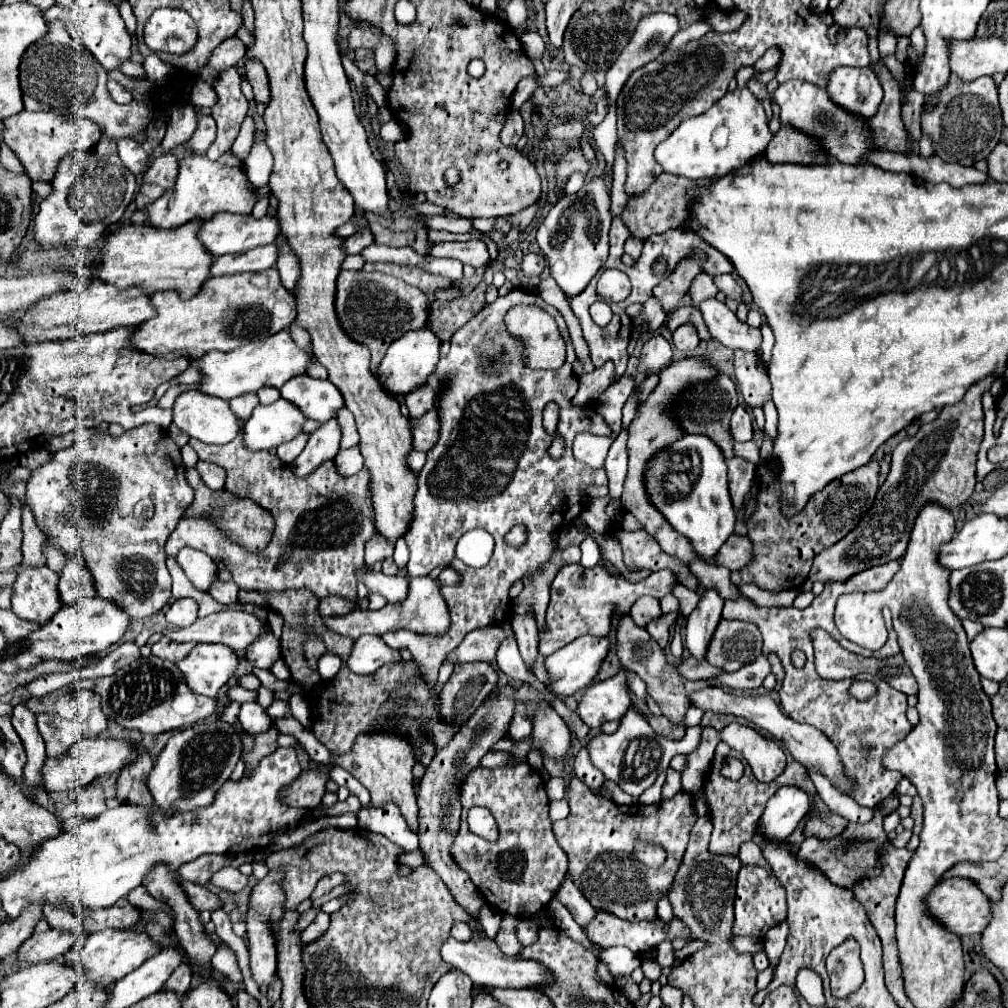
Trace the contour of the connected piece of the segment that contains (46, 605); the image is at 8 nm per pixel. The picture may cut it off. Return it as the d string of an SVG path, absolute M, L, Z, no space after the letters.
M20 565L18 577L12 585L12 611L20 619L44 625L62 607L56 583L58 575L48 567Z

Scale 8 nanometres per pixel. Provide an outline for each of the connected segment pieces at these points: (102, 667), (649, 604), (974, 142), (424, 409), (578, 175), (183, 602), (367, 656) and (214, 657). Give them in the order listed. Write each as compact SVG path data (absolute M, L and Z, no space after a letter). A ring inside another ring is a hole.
M134 641L122 643L120 647L116 647L114 651L110 651L100 663L96 665L86 665L80 669L80 677L82 679L92 679L92 677L106 677L116 673L120 667L130 665L132 661L136 661L140 657L140 649L134 645Z
M654 597L638 599L638 603L636 603L636 605L632 605L630 617L634 619L634 623L636 623L636 625L646 627L650 621L654 621L654 619L660 619L660 617L662 617L660 601L658 601L658 599L654 599Z
M952 75L936 95L936 105L922 107L920 125L922 125L922 133L932 139L934 155L938 155L944 161L974 167L974 163L986 159L990 151L996 147L996 143L1000 141L1002 113L998 105L996 83L992 81L992 77L962 81ZM964 93L978 95L978 101L952 101L954 97Z
M428 383L424 387L418 387L412 393L408 393L404 397L404 403L410 411L410 417L420 417L420 415L428 413L434 407L434 397L436 397L436 391Z
M582 171L572 173L572 175L570 175L570 179L568 179L568 183L566 183L566 193L570 195L570 193L580 191L580 189L584 187L584 181L586 181L586 173L582 173Z
M176 599L168 611L166 611L166 623L170 623L172 627L184 629L188 625L192 625L196 621L196 613L198 613L198 605L192 599Z
M364 635L354 643L354 649L348 659L348 667L354 673L374 673L378 667L400 659L402 659L400 653L388 647L380 637Z
M200 643L178 663L178 667L188 675L192 691L214 697L220 687L234 677L238 669L238 653L232 647Z

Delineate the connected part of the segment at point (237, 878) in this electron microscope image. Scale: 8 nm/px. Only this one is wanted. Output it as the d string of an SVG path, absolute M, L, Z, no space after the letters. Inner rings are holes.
M224 867L224 869L220 869L214 877L212 877L212 881L210 881L214 887L220 887L220 889L224 889L224 891L228 891L228 893L238 893L238 891L242 891L244 887L246 887L246 883L248 883L248 875L242 875L238 869L234 869L234 867Z

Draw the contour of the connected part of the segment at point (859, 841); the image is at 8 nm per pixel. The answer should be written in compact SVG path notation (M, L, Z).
M892 793L890 797L886 797L876 809L874 809L874 817L872 821L860 825L860 823L848 823L844 827L844 831L832 839L818 839L816 835L810 835L804 839L804 843L800 845L800 859L808 859L810 863L816 863L816 867L820 867L820 871L824 871L824 875L828 875L828 879L832 879L832 883L840 885L840 887L854 887L856 883L868 879L868 877L876 877L880 875L882 867L880 867L880 855L884 845L888 845L888 835L884 831L884 817L890 815L892 811L898 809L898 795Z

